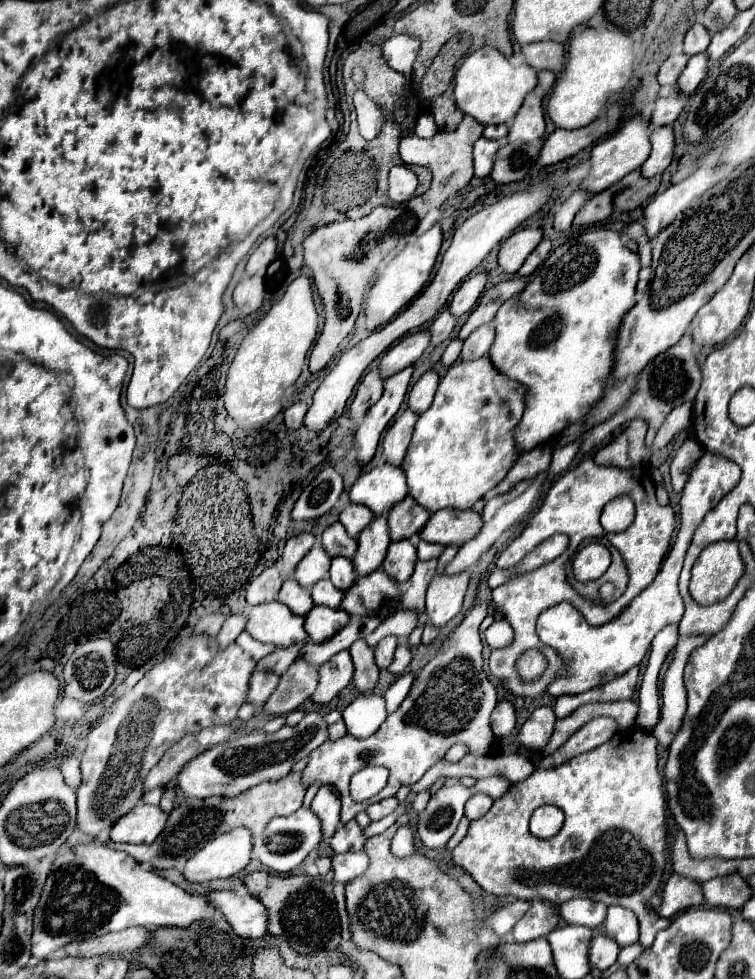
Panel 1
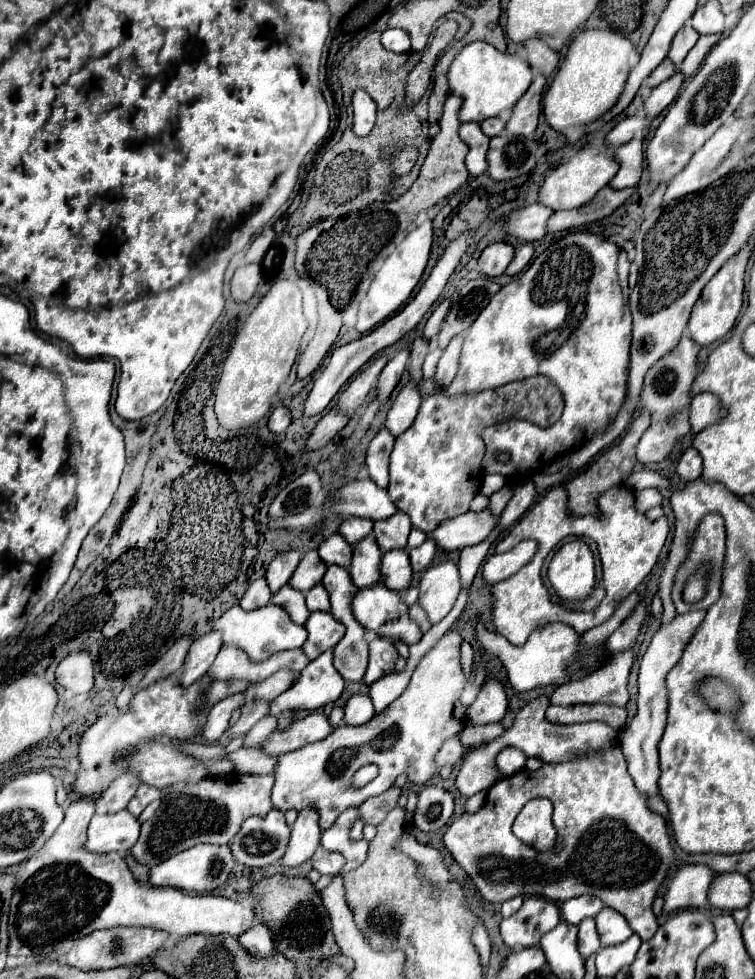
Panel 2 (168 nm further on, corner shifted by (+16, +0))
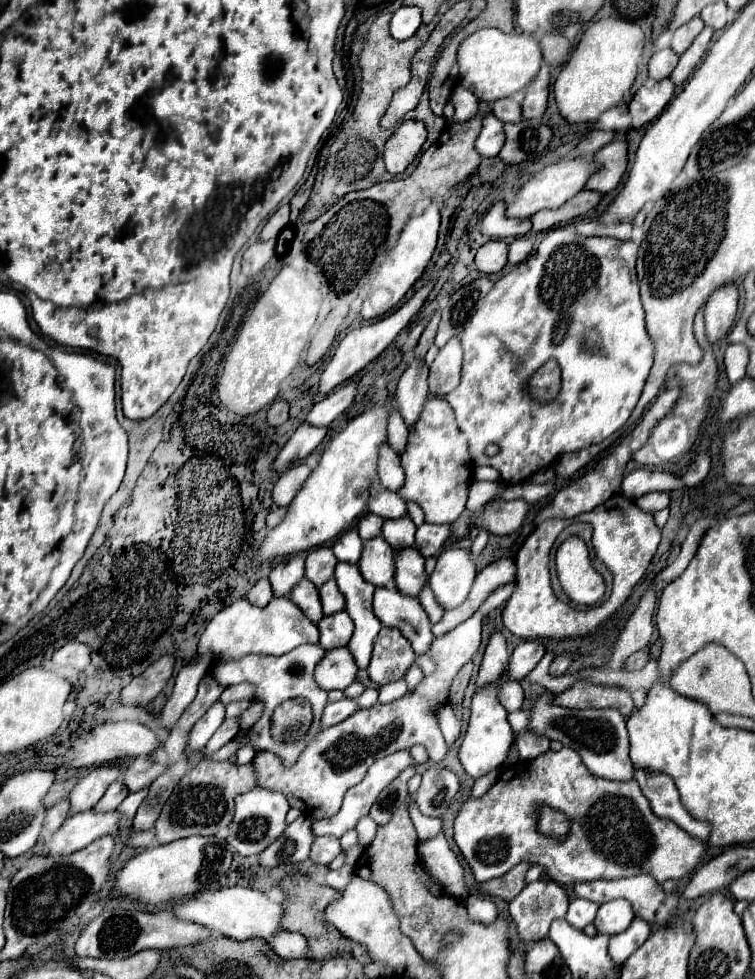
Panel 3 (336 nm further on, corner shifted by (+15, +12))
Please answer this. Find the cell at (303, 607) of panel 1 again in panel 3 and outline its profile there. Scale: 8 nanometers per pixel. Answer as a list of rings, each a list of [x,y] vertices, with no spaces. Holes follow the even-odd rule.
[[[303,579],[293,595],[291,595],[291,601],[311,619],[311,623],[319,623],[323,619],[323,609],[321,609],[321,597],[319,597],[319,591],[317,587],[313,587],[313,583],[309,583],[307,579]]]

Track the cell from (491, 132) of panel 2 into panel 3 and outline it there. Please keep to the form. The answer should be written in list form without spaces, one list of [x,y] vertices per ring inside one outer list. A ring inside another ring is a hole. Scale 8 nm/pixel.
[[[499,99],[493,103],[493,115],[505,123],[517,123],[521,119],[521,103],[513,99]]]

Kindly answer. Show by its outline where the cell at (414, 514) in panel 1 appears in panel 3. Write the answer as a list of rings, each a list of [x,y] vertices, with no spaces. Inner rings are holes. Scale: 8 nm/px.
[[[407,515],[405,519],[385,521],[385,527],[383,527],[381,535],[395,551],[401,551],[405,547],[413,547],[415,545],[415,531],[417,531],[417,527],[413,525],[411,517]]]

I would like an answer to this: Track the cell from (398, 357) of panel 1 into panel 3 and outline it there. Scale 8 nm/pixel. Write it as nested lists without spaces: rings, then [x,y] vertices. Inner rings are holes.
[[[355,383],[337,387],[331,395],[327,395],[323,401],[319,401],[311,409],[311,413],[307,415],[305,421],[309,425],[315,425],[315,427],[327,427],[337,415],[341,415],[351,405],[351,401],[355,397],[355,391],[357,391]]]

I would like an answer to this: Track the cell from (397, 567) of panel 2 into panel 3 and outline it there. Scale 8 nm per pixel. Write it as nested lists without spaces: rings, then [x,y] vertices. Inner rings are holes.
[[[411,547],[399,553],[395,565],[397,565],[397,571],[395,571],[397,589],[405,595],[417,597],[429,579],[425,577],[425,557]]]

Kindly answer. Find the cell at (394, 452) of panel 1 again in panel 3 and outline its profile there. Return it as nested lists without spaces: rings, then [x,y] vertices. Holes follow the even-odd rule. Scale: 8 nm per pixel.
[[[387,443],[385,447],[381,447],[381,455],[379,455],[379,479],[381,479],[381,485],[389,491],[399,491],[405,483],[401,459],[395,451],[391,451]]]

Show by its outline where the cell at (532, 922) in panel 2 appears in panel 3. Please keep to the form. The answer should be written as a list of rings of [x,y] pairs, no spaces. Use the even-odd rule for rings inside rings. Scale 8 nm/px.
[[[543,877],[529,883],[509,905],[511,919],[517,925],[523,941],[541,941],[547,937],[555,919],[563,919],[567,913],[569,897],[565,889]]]

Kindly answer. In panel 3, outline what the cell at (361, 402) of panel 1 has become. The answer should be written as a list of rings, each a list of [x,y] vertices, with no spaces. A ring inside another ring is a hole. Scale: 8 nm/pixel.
[[[303,423],[279,451],[277,459],[273,461],[273,469],[285,471],[295,461],[305,459],[323,441],[325,433],[327,433],[325,427],[309,427],[309,423]]]

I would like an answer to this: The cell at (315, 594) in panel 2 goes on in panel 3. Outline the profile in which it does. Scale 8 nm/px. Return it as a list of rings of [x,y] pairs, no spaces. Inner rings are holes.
[[[333,579],[319,589],[319,595],[321,595],[325,615],[333,615],[345,609],[345,597],[341,595],[341,591],[337,591],[337,583]]]

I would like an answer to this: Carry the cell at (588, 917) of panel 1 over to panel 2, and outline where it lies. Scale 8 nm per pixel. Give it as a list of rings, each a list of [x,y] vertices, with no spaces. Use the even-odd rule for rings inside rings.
[[[572,897],[560,905],[560,913],[566,923],[578,925],[586,917],[596,917],[602,907],[604,903],[596,897]]]

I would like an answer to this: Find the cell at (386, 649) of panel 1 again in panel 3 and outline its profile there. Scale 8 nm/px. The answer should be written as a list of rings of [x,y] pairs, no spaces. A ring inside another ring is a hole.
[[[383,627],[375,639],[373,657],[367,671],[373,683],[387,685],[403,679],[413,661],[415,653],[403,633],[393,627]]]

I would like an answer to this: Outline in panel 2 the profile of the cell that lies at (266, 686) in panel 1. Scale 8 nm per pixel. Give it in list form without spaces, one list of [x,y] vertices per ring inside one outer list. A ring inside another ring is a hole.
[[[234,693],[234,695],[228,695],[226,699],[222,699],[220,703],[216,703],[210,713],[208,713],[208,721],[202,729],[202,735],[206,737],[206,741],[214,743],[222,737],[222,733],[228,729],[228,721],[230,721],[230,715],[232,711],[240,709],[244,705],[244,693]]]

